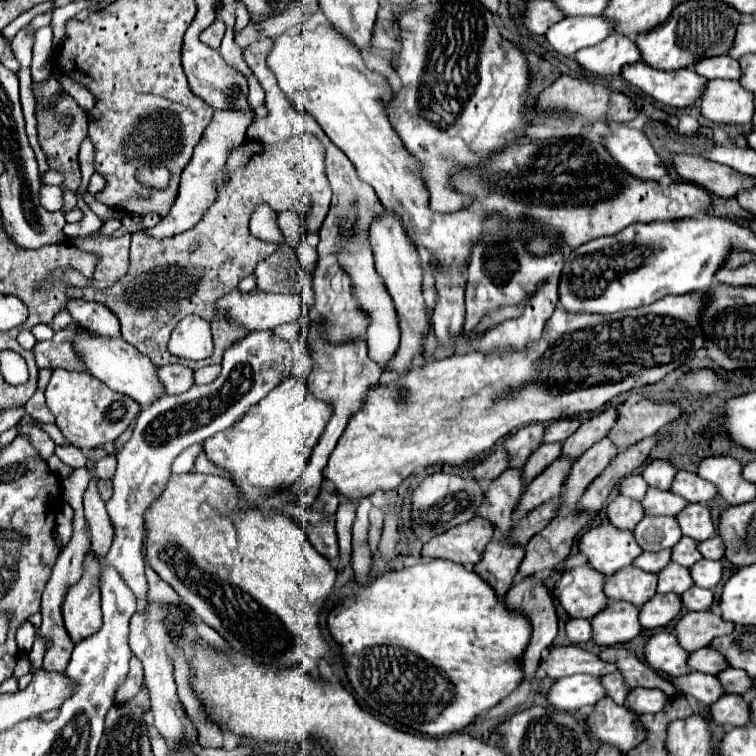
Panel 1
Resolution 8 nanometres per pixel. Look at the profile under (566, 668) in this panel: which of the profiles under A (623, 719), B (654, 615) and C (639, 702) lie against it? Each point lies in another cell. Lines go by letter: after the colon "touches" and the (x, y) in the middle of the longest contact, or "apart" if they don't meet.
A: apart
B: apart
C: apart

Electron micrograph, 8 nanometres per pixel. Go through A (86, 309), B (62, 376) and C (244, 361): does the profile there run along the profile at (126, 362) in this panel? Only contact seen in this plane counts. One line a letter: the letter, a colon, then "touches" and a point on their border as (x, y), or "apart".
A: touches (96, 332)
B: touches (113, 389)
C: touches (154, 401)

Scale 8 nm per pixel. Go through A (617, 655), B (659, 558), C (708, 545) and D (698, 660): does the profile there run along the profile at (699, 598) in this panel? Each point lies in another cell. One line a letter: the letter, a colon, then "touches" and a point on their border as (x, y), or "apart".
A: apart
B: apart
C: apart
D: apart

